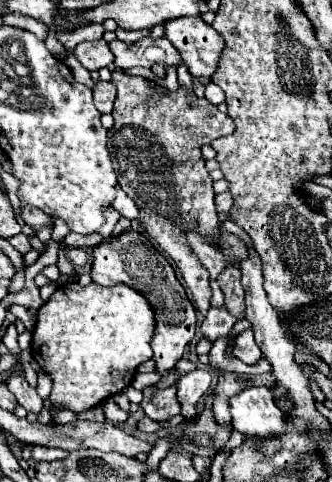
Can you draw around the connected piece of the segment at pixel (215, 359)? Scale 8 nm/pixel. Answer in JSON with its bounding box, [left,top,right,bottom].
[210,338,258,374]

